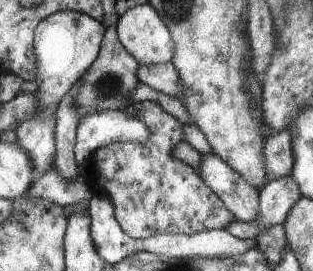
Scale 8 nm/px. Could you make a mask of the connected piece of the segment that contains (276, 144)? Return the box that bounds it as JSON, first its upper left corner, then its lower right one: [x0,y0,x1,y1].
[264,128,295,184]

